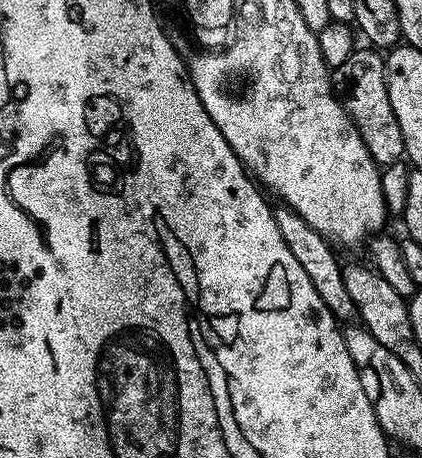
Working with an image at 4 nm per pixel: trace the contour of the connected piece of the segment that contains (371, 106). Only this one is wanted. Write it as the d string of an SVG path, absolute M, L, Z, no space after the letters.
M366 45L355 49L348 61L344 61L344 65L333 68L332 90L340 100L342 108L350 114L374 160L385 165L397 163L405 156L404 133L400 133L400 121L396 121L392 101L388 101L386 60L381 50L371 49Z

